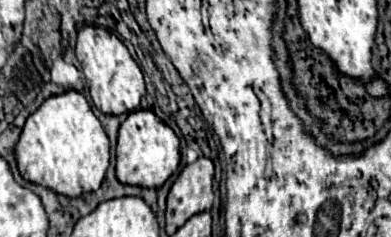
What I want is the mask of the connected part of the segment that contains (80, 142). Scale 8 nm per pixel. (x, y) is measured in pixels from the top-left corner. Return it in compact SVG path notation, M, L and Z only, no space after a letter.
M66 91L62 95L54 95L46 99L28 119L22 129L20 141L16 143L16 162L18 171L24 181L42 185L64 197L82 197L84 193L92 193L100 189L106 169L110 165L110 141L104 133L100 121L92 113L90 103L78 91Z

